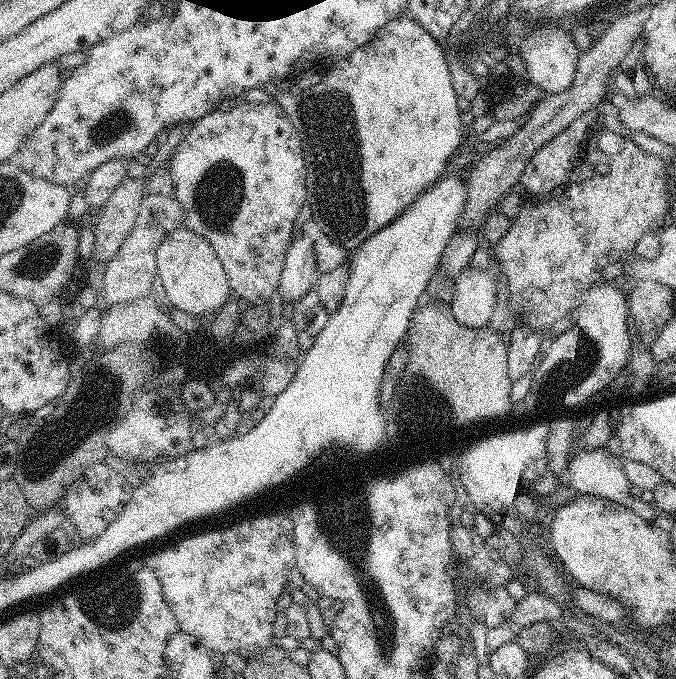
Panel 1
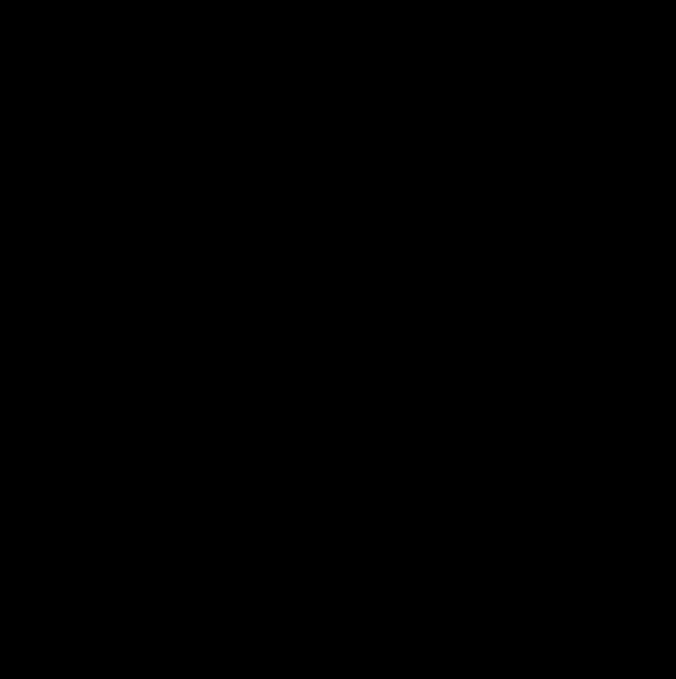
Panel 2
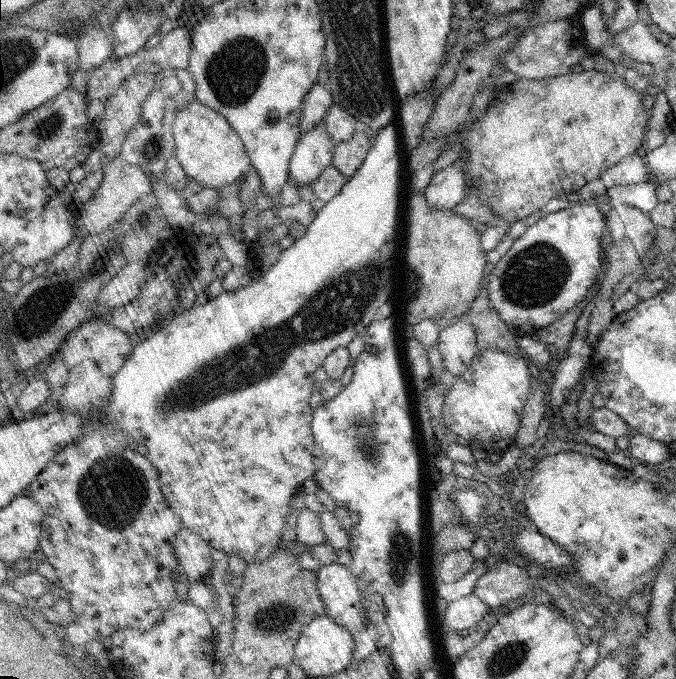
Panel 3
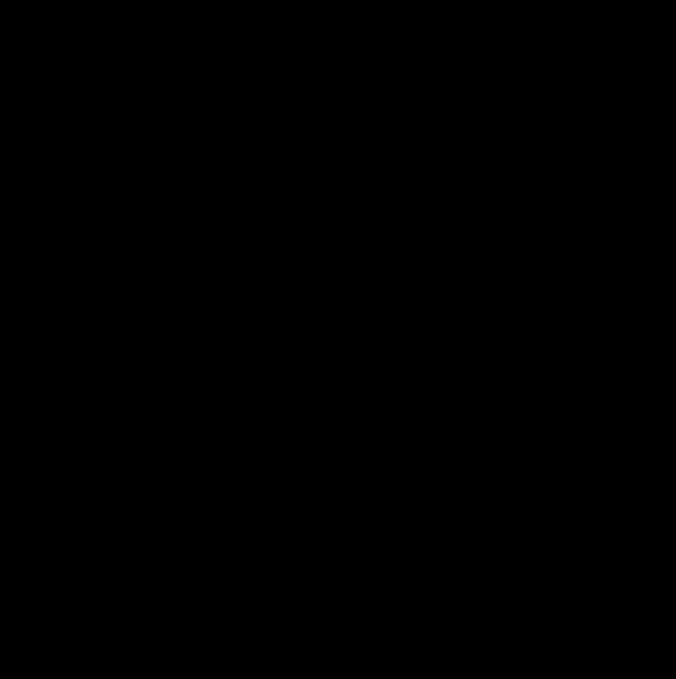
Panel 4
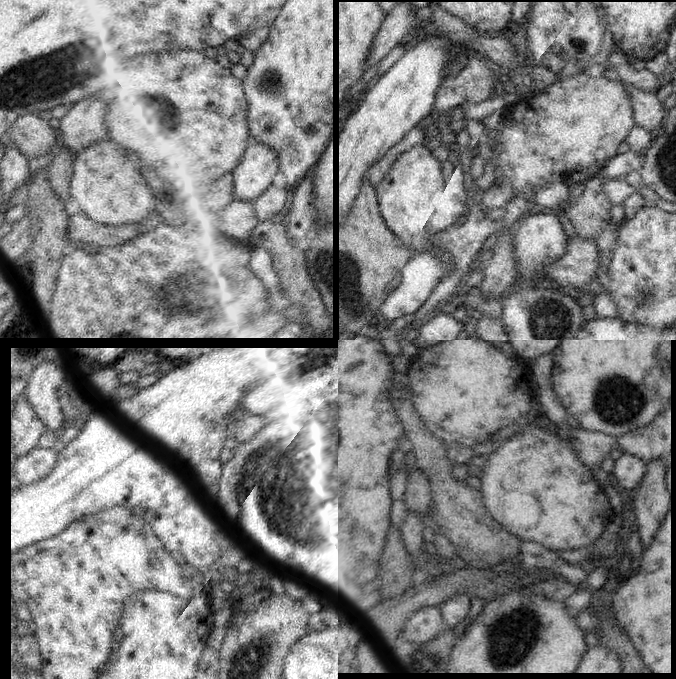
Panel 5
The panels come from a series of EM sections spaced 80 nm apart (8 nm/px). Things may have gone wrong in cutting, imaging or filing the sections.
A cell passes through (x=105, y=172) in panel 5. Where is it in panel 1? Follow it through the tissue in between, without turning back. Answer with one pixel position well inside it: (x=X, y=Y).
(x=196, y=280)

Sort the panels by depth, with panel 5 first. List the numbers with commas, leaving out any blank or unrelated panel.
5, 1, 3

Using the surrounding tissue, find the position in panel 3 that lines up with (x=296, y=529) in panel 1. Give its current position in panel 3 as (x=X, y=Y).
(x=312, y=448)

